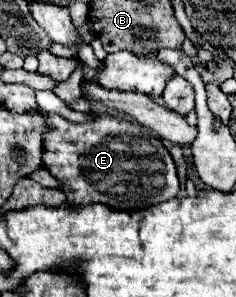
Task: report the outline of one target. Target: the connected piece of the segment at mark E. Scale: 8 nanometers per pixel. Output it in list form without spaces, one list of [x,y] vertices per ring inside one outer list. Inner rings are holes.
[[[43,112],[43,114],[53,126],[53,130],[47,134],[47,140],[45,140],[47,148],[43,152],[43,164],[57,180],[63,182],[63,190],[67,192],[67,202],[71,206],[103,202],[117,210],[139,210],[139,208],[147,208],[151,204],[159,204],[177,196],[179,180],[177,180],[175,164],[163,144],[151,144],[157,138],[155,132],[127,120],[107,116],[107,114],[97,114],[95,122],[89,122],[83,126],[67,122],[59,114],[49,114],[49,112]]]

